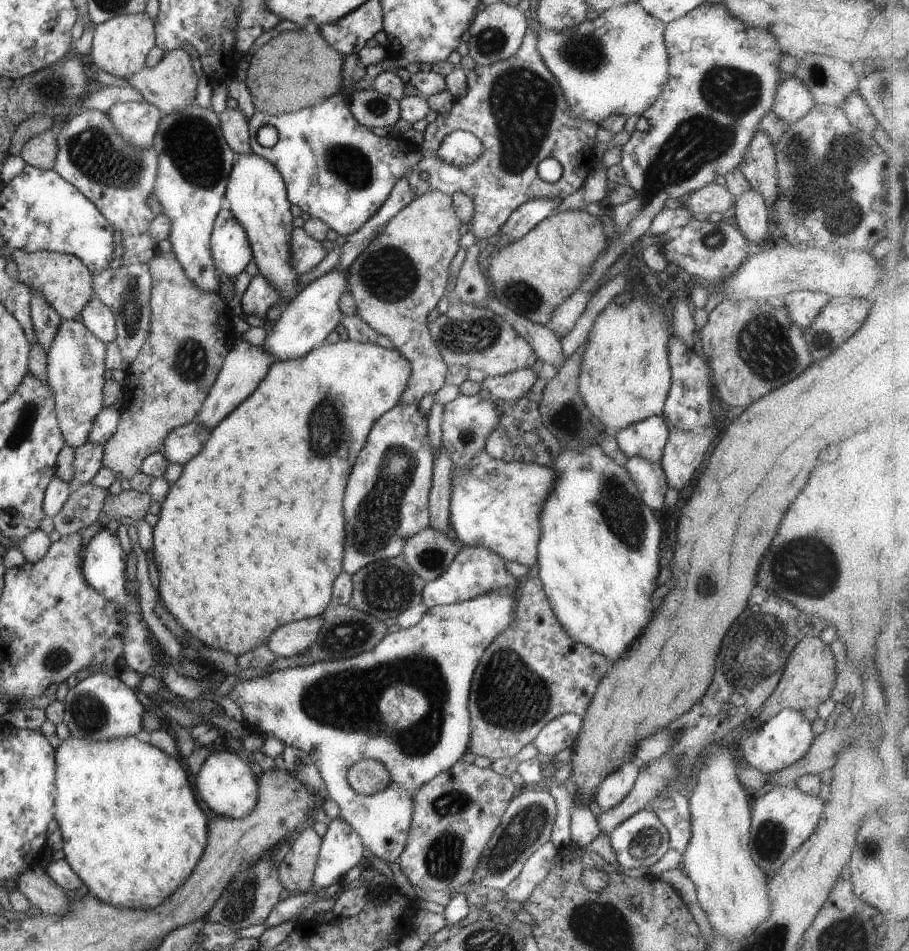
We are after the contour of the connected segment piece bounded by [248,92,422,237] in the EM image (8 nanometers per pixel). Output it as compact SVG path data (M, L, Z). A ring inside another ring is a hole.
M339 92L319 104L303 107L294 113L270 115L255 111L248 118L248 135L252 153L268 160L282 176L290 204L296 204L302 212L322 220L329 229L345 237L354 233L377 212L395 182L422 159L420 147L411 142L400 136L378 137L360 125L353 118L347 99ZM266 124L273 126L278 134L277 142L272 147L263 147L255 141L257 129Z

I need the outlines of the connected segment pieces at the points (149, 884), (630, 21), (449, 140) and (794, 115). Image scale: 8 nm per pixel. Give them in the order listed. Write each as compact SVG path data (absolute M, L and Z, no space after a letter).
M69 736L63 740L60 746L54 750L55 766L55 798L53 803L53 818L57 821L62 836L62 851L64 859L69 863L72 871L81 879L84 884L99 900L109 902L113 906L123 906L123 908L150 909L157 904L161 904L181 882L187 878L203 854L205 842L207 842L207 818L203 810L199 808L195 794L191 790L187 774L181 767L179 761L172 756L168 756L161 750L149 743L141 742L135 737L114 738L106 741L88 741L82 738Z
M637 2L615 5L600 11L594 20L585 19L559 32L540 28L536 51L561 87L572 117L599 124L610 114L623 115L625 118L633 114L641 116L644 109L659 96L668 75L668 54L663 36L665 27L666 24L647 14Z
M451 131L436 148L436 157L450 165L462 167L471 164L482 151L482 142L467 131Z
M783 77L778 84L770 110L785 124L805 116L815 105L809 89L797 77Z

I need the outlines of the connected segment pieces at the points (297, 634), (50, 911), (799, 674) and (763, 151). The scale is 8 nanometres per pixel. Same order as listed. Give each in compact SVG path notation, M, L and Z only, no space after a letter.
M322 616L307 617L279 625L266 640L265 646L277 657L292 657L311 646L321 628Z
M31 866L16 876L16 888L31 905L46 915L63 915L70 910L65 891L50 880L41 866Z
M819 637L802 638L791 649L778 683L775 685L773 692L763 701L755 716L763 722L783 709L792 708L800 711L809 707L818 707L830 698L830 692L836 677L834 664L829 645L824 644Z
M757 130L751 137L738 169L744 174L750 188L763 197L768 210L772 209L778 197L778 176L774 150L766 134Z

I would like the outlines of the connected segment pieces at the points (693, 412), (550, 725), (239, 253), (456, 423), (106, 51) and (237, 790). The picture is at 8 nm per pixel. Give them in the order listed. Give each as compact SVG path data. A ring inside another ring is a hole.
M670 334L666 346L670 366L670 387L662 408L664 421L669 429L680 431L706 427L712 422L712 397L715 395L708 365L698 351L685 344L677 335Z
M561 713L552 718L532 740L539 756L555 756L560 750L570 748L576 739L582 717L575 713Z
M219 209L214 218L209 239L213 266L227 277L239 274L252 260L243 228L229 209Z
M457 395L443 407L441 420L441 440L448 452L453 466L461 462L471 462L473 456L483 457L484 444L489 433L496 427L500 417L499 409L496 408L493 398L482 399L477 395Z
M143 13L117 15L95 26L92 34L91 52L87 59L93 69L99 68L115 78L126 79L141 70L149 50L154 45L154 24Z
M229 750L213 752L207 756L195 775L195 790L205 806L220 818L243 818L254 806L257 798L257 777L242 755Z

